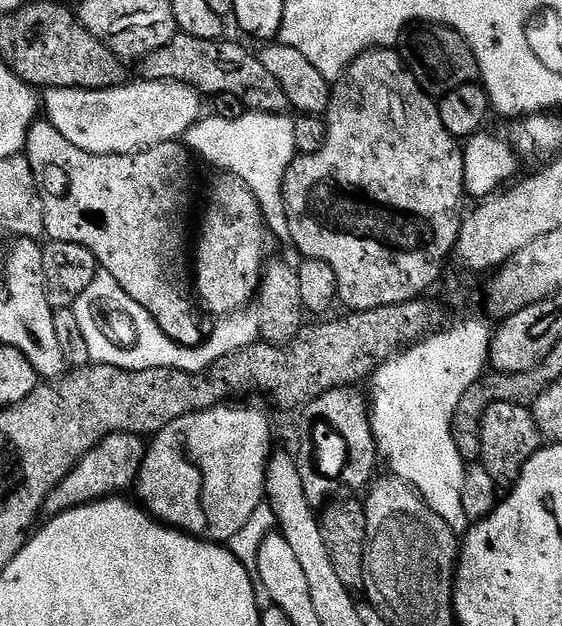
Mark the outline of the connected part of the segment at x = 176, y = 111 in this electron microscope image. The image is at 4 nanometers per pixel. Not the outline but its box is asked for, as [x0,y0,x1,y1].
[44,80,202,157]

